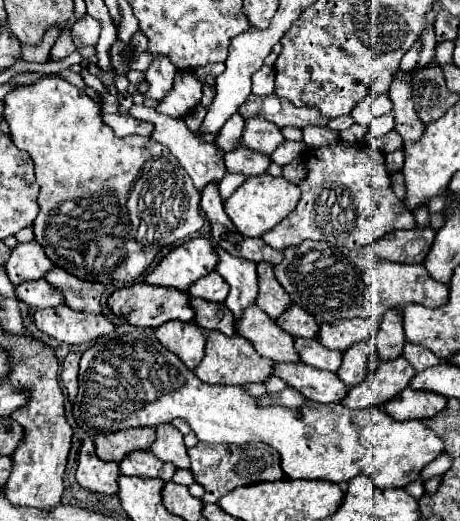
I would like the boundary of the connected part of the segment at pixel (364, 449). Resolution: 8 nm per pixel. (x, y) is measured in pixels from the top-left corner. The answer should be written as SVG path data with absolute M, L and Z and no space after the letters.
M136 328L128 336L120 336L106 342L96 342L80 358L80 390L76 396L76 406L72 416L76 424L92 438L106 432L118 432L120 428L138 428L138 426L158 426L172 422L174 418L188 420L190 428L200 442L266 442L274 446L282 456L282 470L288 478L310 478L310 480L328 480L328 482L348 482L358 474L368 474L378 488L404 488L406 484L418 480L420 470L432 462L442 452L442 440L432 434L422 420L404 420L398 422L378 406L350 410L340 402L334 404L316 404L304 406L302 410L292 410L284 406L258 408L254 398L246 394L240 386L220 386L204 384L188 370L178 356L166 350L152 328Z

